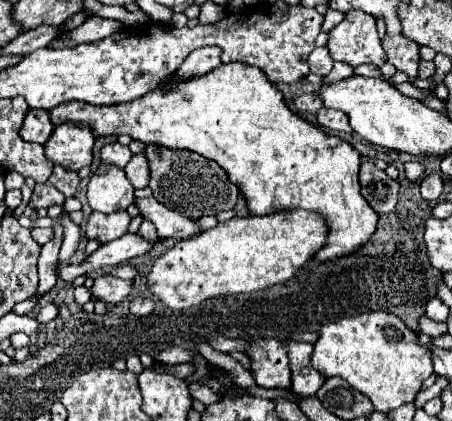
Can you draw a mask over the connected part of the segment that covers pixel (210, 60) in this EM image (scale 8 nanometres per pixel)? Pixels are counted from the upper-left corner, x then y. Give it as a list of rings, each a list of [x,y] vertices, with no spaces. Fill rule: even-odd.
[[[200,47],[186,57],[186,61],[180,65],[176,75],[182,79],[190,79],[196,75],[210,73],[212,69],[216,69],[220,65],[222,63],[220,63],[220,49],[218,47]]]

